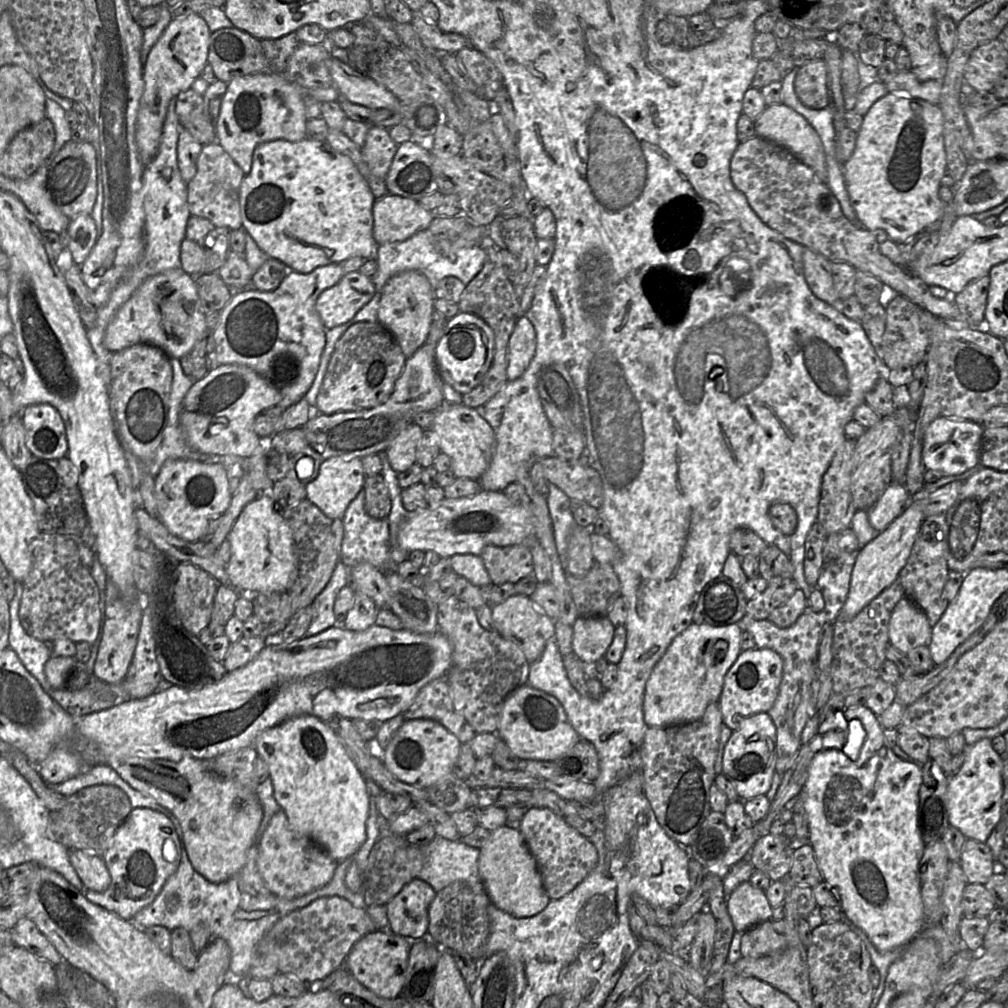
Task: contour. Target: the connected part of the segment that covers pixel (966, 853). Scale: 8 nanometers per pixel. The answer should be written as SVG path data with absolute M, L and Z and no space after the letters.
M966 839L959 863L969 884L984 885L999 869L989 846L973 839Z

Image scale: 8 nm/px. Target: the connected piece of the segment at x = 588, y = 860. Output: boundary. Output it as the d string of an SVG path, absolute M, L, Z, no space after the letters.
M528 807L518 829L536 861L550 899L559 899L571 892L598 862L597 849L592 842L549 808Z

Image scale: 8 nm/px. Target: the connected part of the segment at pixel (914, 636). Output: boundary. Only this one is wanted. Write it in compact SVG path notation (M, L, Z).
M908 597L896 604L889 621L890 644L908 654L912 649L930 642L932 627L926 614Z

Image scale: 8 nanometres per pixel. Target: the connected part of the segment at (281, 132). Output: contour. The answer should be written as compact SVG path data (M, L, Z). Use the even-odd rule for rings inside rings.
M257 73L238 76L227 83L222 98L219 116L215 124L218 142L245 174L252 166L255 148L273 140L298 141L306 136L305 98L313 97L318 102L338 101L340 93L332 85L327 88L305 88L278 73Z

